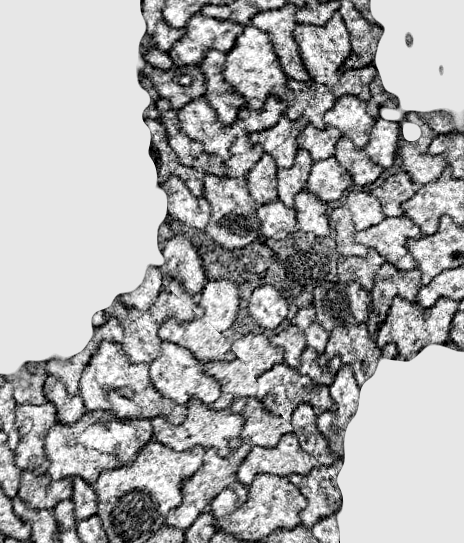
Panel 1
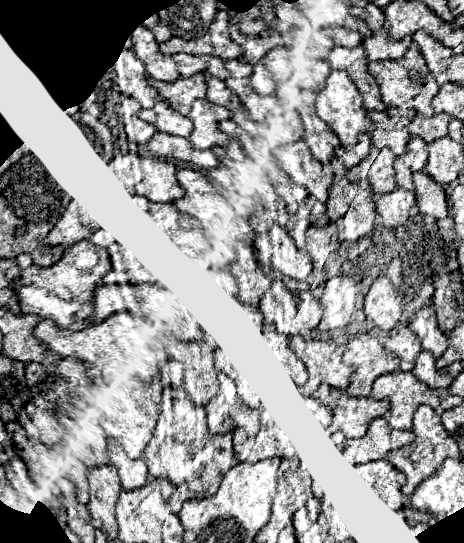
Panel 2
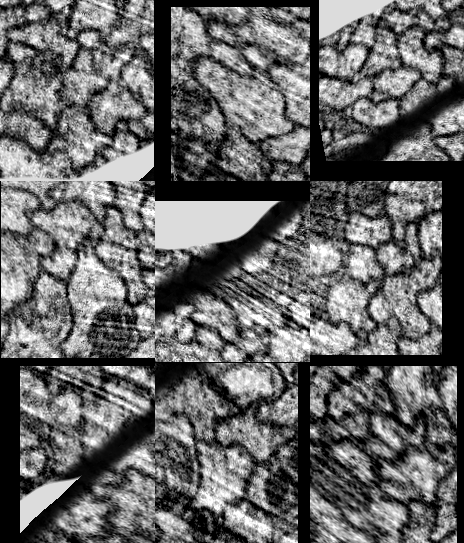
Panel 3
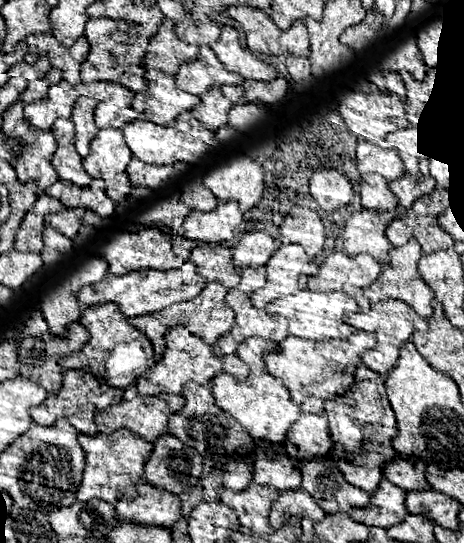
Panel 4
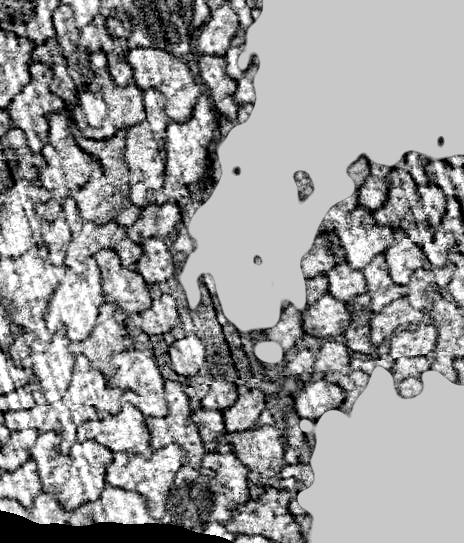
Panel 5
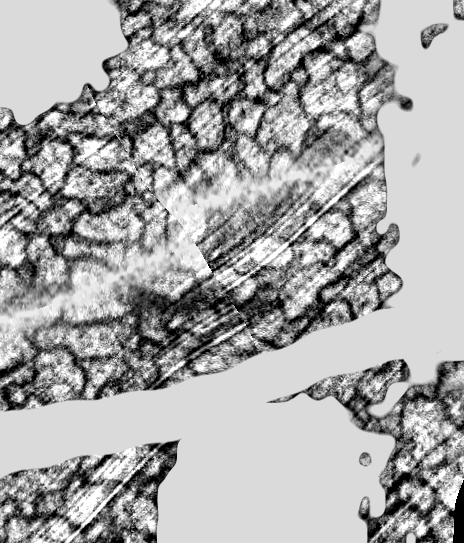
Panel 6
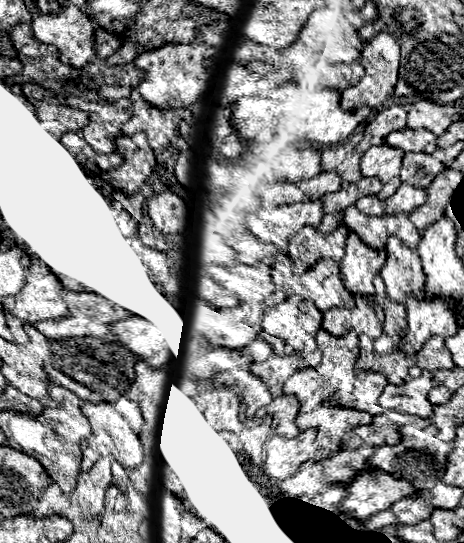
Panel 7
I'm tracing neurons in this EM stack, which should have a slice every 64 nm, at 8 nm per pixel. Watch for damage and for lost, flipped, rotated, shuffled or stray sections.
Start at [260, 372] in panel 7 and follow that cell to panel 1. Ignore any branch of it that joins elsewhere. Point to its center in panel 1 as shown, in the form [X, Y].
[350, 116]

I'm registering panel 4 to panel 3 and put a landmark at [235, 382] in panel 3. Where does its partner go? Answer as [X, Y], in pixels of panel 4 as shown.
[106, 366]

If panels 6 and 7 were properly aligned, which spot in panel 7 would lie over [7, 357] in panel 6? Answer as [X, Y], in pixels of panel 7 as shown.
[386, 53]

